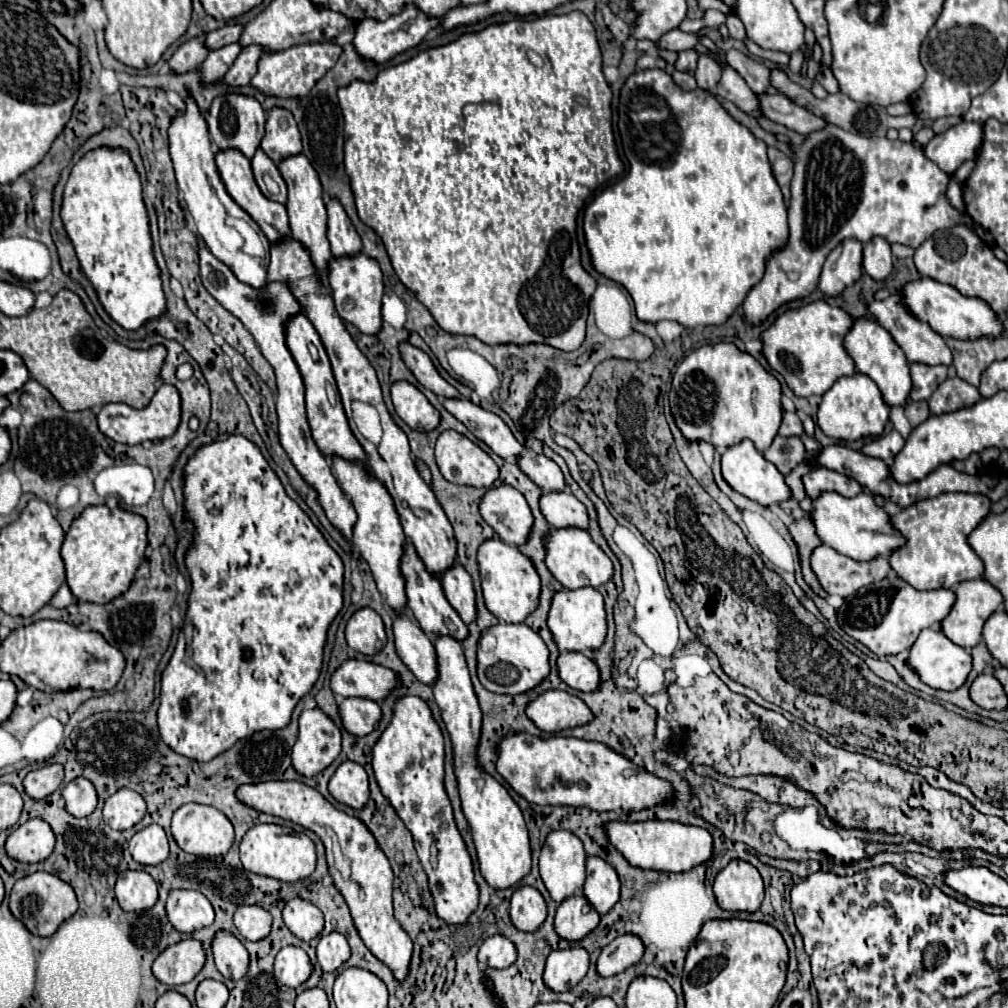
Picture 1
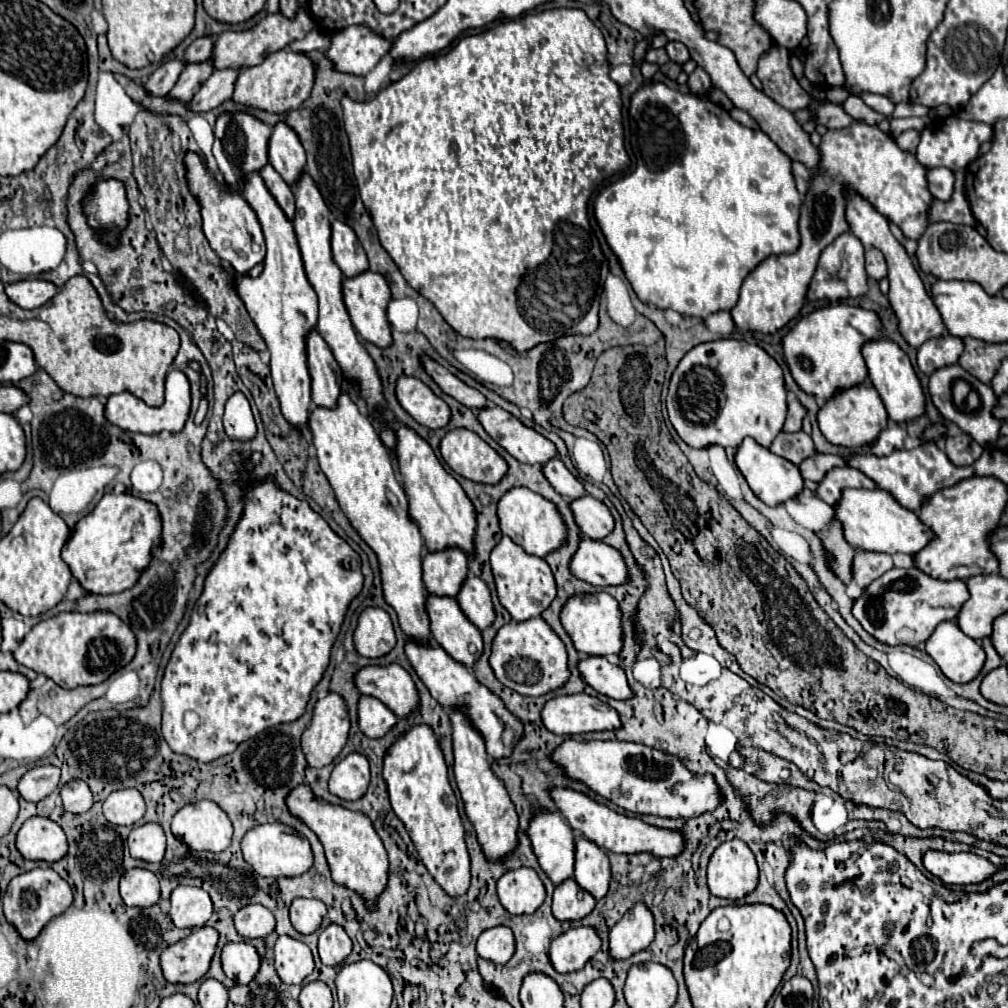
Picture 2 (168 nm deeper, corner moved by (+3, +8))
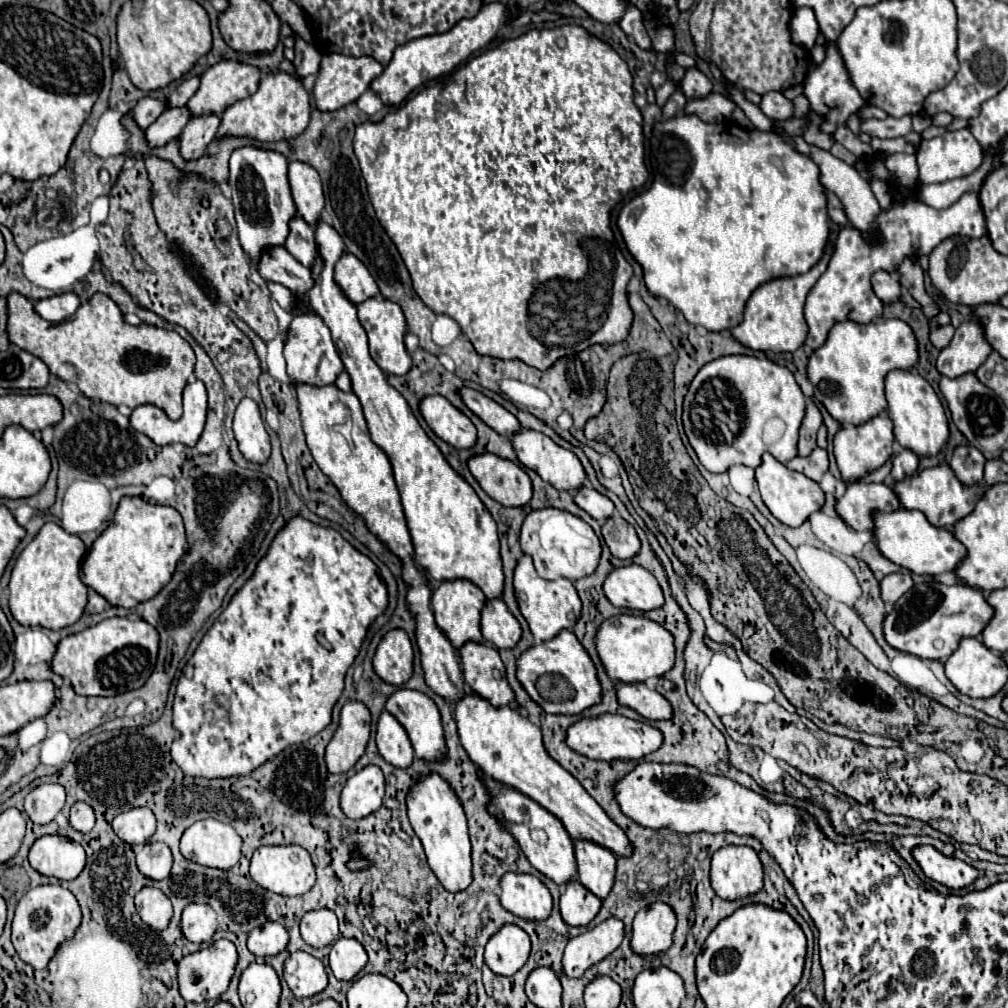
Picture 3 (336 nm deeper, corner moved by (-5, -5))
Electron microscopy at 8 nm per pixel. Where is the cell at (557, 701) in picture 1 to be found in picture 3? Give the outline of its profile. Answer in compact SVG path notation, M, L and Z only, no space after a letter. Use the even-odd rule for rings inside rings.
M600 714L596 718L582 718L566 730L566 744L594 760L632 760L654 752L662 744L660 730L618 714Z

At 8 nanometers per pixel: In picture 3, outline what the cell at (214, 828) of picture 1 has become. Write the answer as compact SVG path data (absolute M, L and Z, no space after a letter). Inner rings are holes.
M214 818L194 822L180 840L180 852L186 860L222 870L238 864L240 848L242 838L238 832L230 824Z

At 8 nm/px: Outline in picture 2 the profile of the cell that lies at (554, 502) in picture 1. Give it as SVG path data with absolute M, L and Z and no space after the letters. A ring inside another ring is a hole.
M584 495L582 499L576 499L570 505L574 511L576 523L580 525L586 537L600 541L614 531L614 517L610 509L602 501L594 499L592 495Z

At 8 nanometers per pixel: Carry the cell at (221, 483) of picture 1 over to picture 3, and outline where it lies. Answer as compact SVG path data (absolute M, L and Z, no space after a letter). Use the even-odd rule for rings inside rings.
M302 516L286 520L276 532L266 556L256 564L254 574L204 634L178 678L174 696L174 762L190 776L242 776L272 760L284 748L300 744L324 730L344 690L346 670L354 662L370 622L386 610L386 604L386 584L368 556L350 546L332 528L324 528ZM216 696L228 700L228 710L212 726L208 714Z

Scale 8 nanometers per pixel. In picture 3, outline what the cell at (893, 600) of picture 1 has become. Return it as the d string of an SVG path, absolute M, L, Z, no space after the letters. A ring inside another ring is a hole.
M922 582L914 584L910 592L894 602L892 610L882 622L882 630L886 642L892 648L918 658L946 662L948 656L956 650L960 638L978 636L982 628L990 622L992 614L994 610L976 588L964 584L946 586L940 582Z

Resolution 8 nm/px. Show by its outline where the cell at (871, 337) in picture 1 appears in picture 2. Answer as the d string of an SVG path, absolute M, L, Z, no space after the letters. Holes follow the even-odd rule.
M878 339L874 343L866 343L866 347L862 347L862 355L868 365L868 375L872 379L872 385L876 387L880 399L884 401L884 407L892 421L910 423L910 421L918 419L920 415L924 415L926 395L920 385L920 379L912 367L912 361L908 359L908 355L894 341Z

